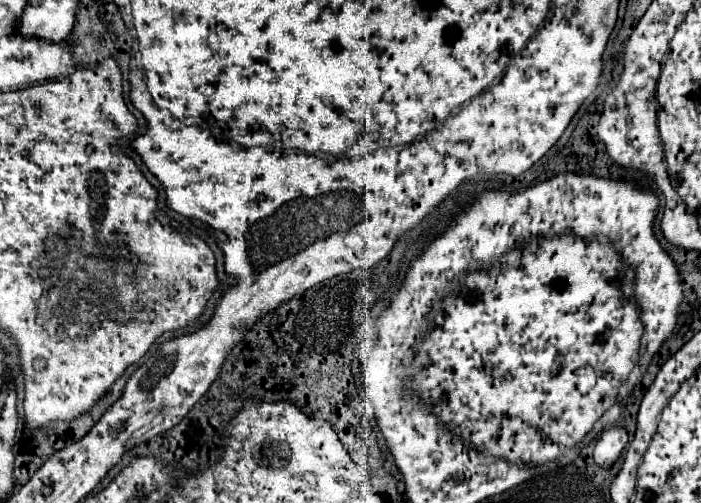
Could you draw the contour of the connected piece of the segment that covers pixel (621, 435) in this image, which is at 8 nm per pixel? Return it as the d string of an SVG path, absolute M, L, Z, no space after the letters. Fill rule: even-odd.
M610 428L604 430L594 448L594 460L602 468L610 468L622 454L628 442L628 434L624 428Z

